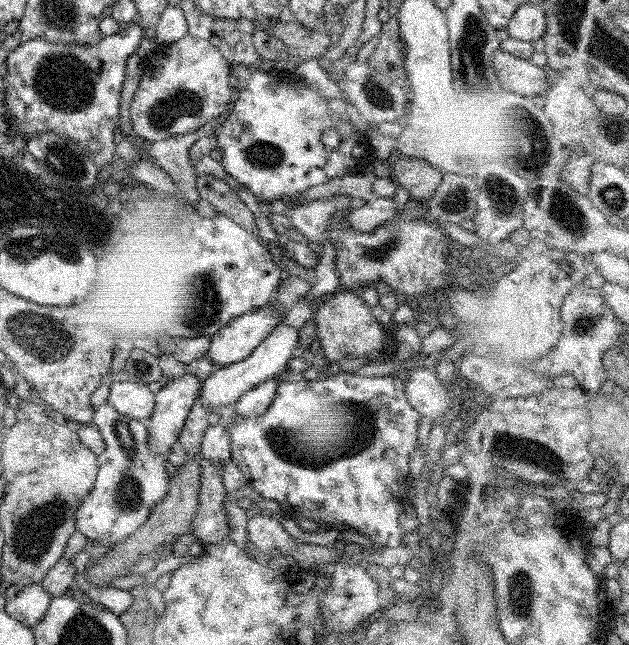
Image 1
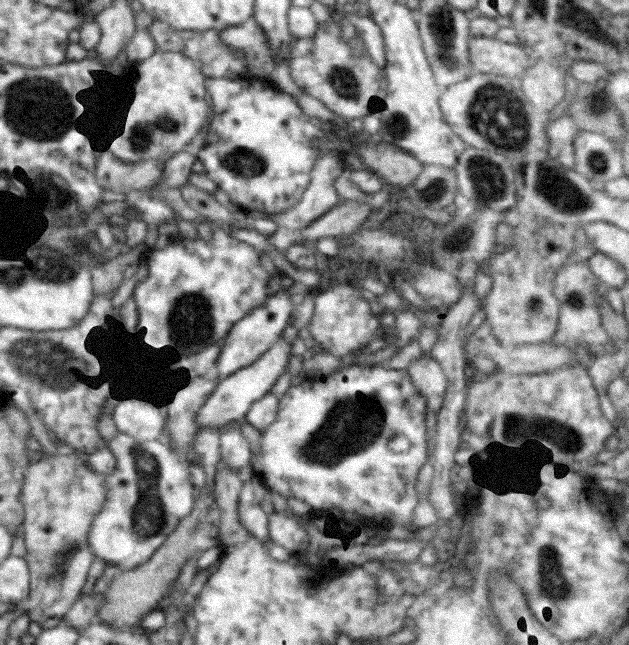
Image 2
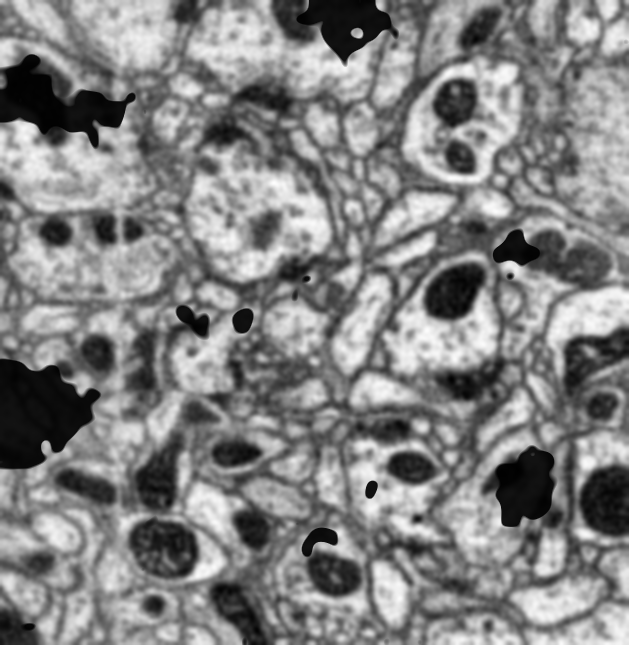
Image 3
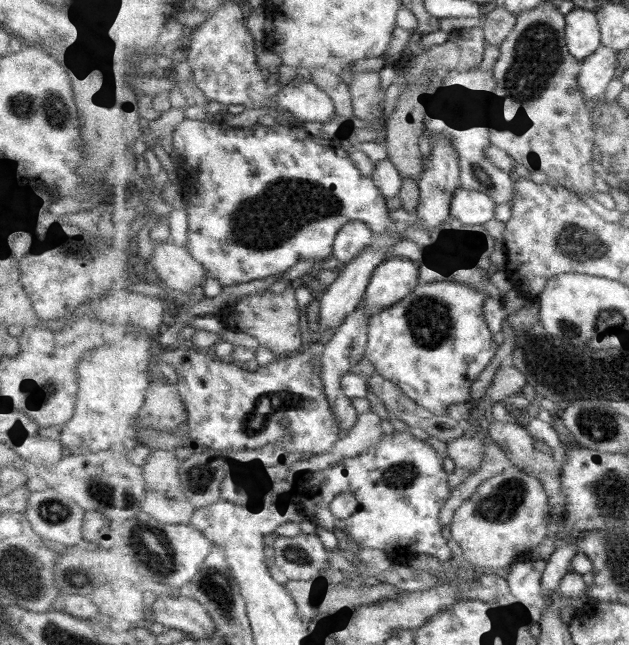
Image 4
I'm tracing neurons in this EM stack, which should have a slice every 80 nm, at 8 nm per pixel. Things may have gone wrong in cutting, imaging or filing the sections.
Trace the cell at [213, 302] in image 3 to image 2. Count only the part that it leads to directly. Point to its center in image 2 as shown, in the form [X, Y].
[425, 372]

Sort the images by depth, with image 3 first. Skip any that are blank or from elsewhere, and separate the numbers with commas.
3, 2, 1, 4

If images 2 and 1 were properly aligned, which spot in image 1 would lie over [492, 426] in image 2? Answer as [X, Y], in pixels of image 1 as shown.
[480, 445]

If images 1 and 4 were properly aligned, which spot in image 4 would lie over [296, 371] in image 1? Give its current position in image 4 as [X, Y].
[321, 271]

